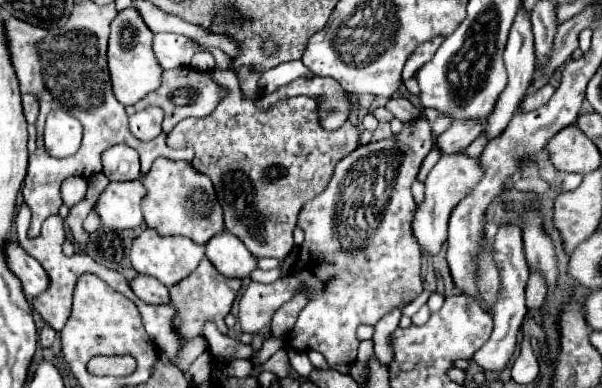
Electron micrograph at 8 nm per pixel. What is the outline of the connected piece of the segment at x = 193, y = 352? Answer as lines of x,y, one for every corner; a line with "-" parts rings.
197,338
197,340
189,342
189,344
185,346
185,350
181,352
181,360
177,362
177,368
179,368
181,372
187,372
189,364
193,364
193,360
195,360
201,352
205,352
207,348
209,348
209,344
207,344
205,338

